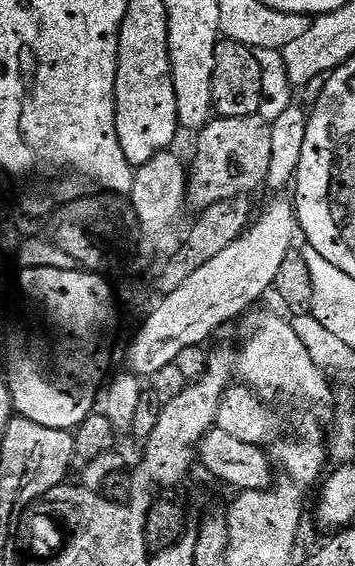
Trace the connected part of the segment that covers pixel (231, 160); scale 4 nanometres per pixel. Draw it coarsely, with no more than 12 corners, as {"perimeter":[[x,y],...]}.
{"perimeter":[[264,117],[211,119],[197,133],[188,200],[198,210],[265,185]]}

